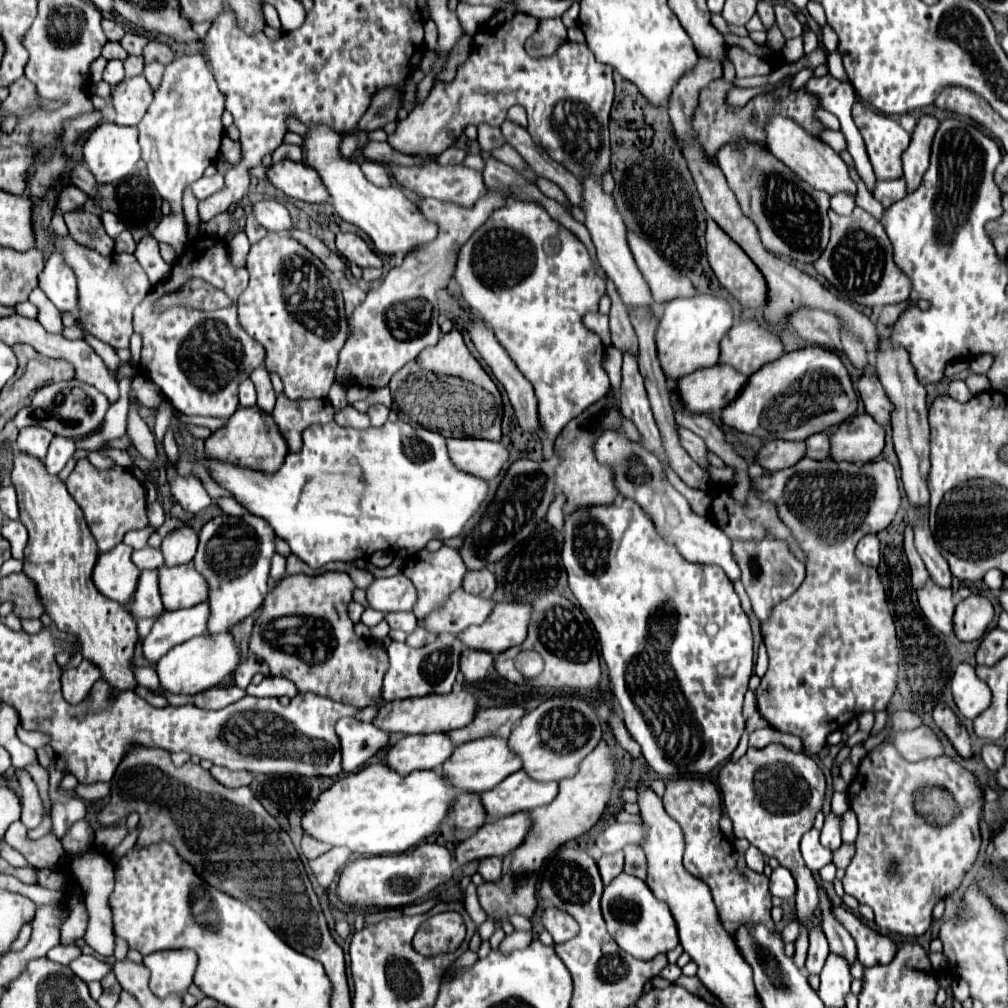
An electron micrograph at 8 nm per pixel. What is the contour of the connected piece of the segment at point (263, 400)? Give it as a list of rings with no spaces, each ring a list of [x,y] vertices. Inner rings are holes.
[[[264,366],[256,368],[256,370],[250,374],[250,380],[252,380],[254,386],[256,386],[256,392],[258,392],[258,406],[260,406],[260,410],[264,410],[264,412],[272,412],[272,408],[274,408],[274,388],[272,388],[268,370],[266,370]]]

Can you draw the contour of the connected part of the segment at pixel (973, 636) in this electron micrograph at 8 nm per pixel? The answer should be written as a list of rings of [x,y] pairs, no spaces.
[[[972,594],[956,606],[954,636],[962,642],[980,640],[994,620],[994,606],[986,596]]]

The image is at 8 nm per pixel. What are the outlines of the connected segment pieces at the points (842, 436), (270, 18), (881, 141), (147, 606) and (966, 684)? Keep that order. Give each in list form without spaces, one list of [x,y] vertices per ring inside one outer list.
[[[870,416],[846,420],[832,434],[832,458],[864,464],[876,460],[884,448],[884,428]]]
[[[264,3],[262,10],[267,24],[283,32],[276,9],[272,5]]]
[[[860,102],[854,104],[852,118],[866,142],[876,178],[902,178],[900,156],[910,144],[910,134],[894,118],[864,108]]]
[[[144,570],[138,580],[136,594],[130,602],[130,612],[134,618],[156,616],[164,610],[160,588],[158,588],[158,570]]]
[[[960,664],[952,678],[952,696],[954,702],[966,718],[976,718],[992,704],[992,694],[984,682],[976,676],[970,664]]]

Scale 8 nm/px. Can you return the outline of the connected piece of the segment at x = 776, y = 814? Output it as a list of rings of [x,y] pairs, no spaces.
[[[768,744],[762,750],[748,748],[748,752],[738,762],[726,762],[718,774],[718,786],[724,800],[724,810],[730,816],[734,824],[734,836],[748,840],[752,846],[756,846],[764,856],[776,858],[780,866],[788,868],[798,884],[796,892],[796,912],[798,920],[804,924],[804,928],[810,932],[816,926],[820,926],[820,918],[814,916],[818,910],[818,884],[812,876],[812,872],[804,866],[804,860],[800,856],[800,838],[814,826],[816,814],[822,810],[824,794],[826,794],[826,776],[820,770],[820,766],[804,752],[792,752],[784,744]]]

